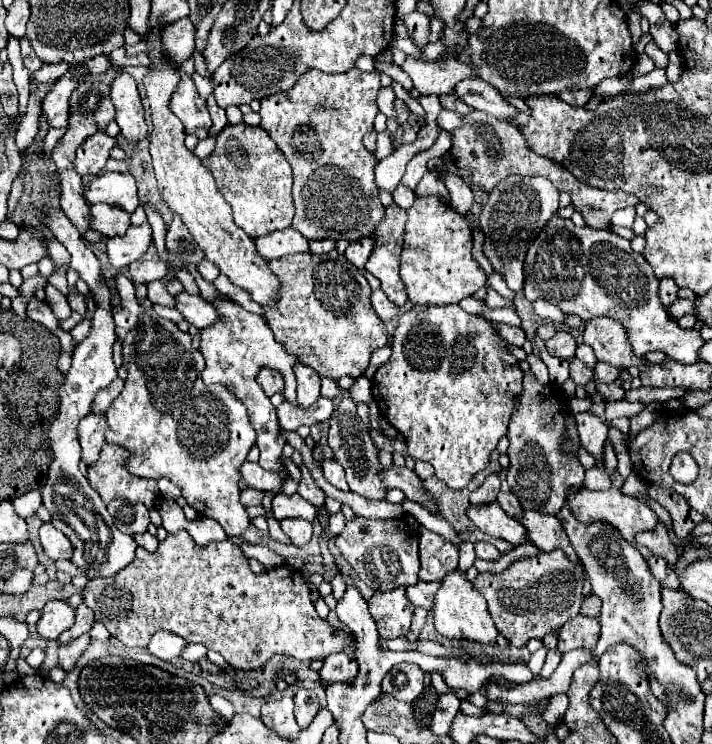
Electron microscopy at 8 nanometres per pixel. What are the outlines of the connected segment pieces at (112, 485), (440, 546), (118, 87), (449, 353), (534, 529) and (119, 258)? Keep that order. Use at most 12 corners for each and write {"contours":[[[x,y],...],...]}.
{"contours":[[[106,444],[88,466],[88,482],[104,504],[126,498],[154,508],[156,480],[124,470],[128,456]],[[420,528],[420,574],[442,580],[458,566],[458,548]],[[120,72],[110,84],[120,134],[146,138],[148,126],[136,82]],[[412,306],[372,396],[452,490],[523,371],[488,320]],[[524,510],[520,522],[528,538],[544,552],[554,548],[576,558],[574,548],[556,520]],[[146,222],[108,238],[106,254],[114,268],[136,262],[152,240]]]}

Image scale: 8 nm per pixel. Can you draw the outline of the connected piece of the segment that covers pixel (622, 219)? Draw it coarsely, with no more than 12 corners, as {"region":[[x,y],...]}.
{"region":[[634,208],[616,210],[614,226],[630,228],[636,216]]}

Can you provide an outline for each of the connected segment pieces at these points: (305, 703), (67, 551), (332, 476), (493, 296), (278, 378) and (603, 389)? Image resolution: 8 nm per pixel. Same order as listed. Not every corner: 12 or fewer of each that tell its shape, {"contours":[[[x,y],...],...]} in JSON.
{"contours":[[[312,690],[294,694],[294,716],[302,728],[318,714],[320,700]],[[50,522],[40,526],[40,544],[50,560],[70,558],[72,544]],[[334,460],[322,464],[324,478],[340,490],[348,490],[344,468]],[[491,287],[485,302],[489,308],[516,308],[512,300],[502,297]],[[264,368],[256,380],[266,396],[284,390],[278,370]],[[594,382],[596,390],[608,400],[624,400],[622,384]]]}

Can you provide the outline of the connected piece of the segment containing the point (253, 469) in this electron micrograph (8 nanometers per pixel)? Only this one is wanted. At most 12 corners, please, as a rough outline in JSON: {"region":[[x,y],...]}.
{"region":[[244,462],[240,472],[252,488],[278,492],[282,472]]}

